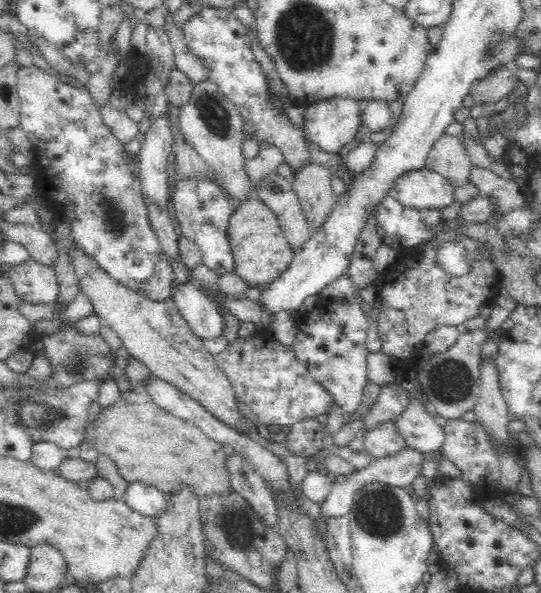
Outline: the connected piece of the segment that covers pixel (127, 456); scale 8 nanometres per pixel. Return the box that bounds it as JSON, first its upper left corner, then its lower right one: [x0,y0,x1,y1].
[89,389,234,500]

